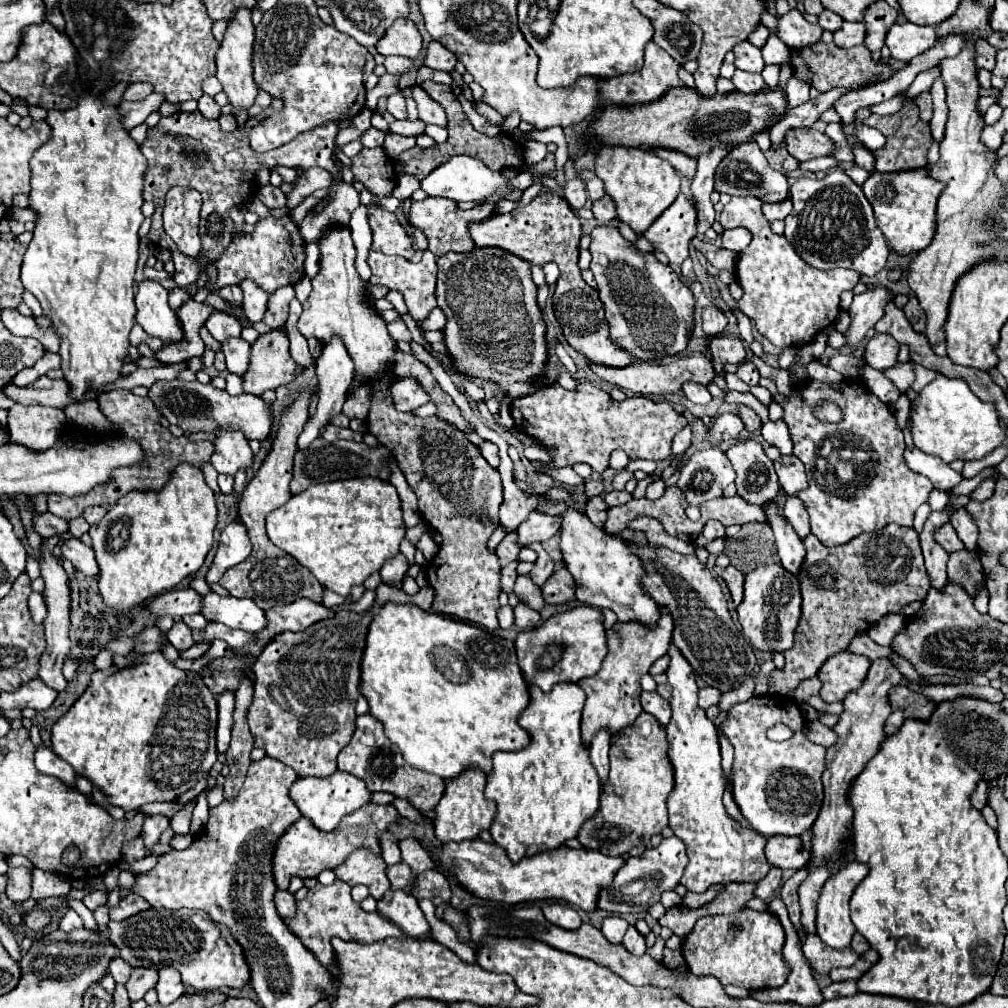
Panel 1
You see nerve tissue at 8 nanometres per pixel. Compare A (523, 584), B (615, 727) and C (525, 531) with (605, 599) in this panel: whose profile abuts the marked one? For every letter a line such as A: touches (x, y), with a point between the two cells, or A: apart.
A: apart
B: touches (642, 622)
C: touches (554, 515)

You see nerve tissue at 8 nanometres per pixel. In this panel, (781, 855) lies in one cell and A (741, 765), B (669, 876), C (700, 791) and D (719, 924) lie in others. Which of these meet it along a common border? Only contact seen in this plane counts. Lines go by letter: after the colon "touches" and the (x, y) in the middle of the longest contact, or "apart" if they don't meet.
A: touches (783, 835)
B: apart
C: touches (765, 854)
D: apart

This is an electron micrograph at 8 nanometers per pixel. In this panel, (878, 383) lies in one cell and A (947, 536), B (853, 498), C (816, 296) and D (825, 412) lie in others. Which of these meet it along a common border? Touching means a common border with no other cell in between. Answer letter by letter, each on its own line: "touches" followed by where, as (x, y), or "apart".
A: apart
B: touches (873, 393)
C: apart
D: apart

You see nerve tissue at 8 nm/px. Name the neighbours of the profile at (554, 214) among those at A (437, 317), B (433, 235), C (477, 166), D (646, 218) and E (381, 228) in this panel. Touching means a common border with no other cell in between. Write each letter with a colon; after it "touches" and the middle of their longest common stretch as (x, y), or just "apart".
A: apart
B: touches (475, 221)
C: apart
D: apart
E: apart

